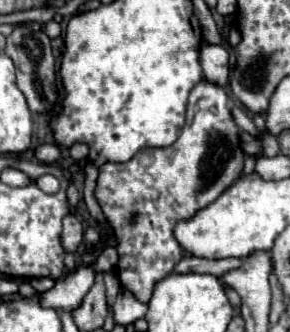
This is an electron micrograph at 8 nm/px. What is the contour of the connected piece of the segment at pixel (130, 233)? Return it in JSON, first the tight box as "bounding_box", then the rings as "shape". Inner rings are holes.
{"bounding_box":[95,79,245,303],"shape":[[[201,79],[189,93],[187,105],[187,123],[179,135],[179,139],[171,145],[171,153],[155,151],[155,149],[141,149],[131,161],[127,163],[105,163],[99,169],[99,179],[95,187],[95,197],[109,221],[115,229],[117,251],[119,251],[119,267],[117,277],[121,285],[135,293],[135,297],[143,303],[149,303],[155,285],[171,273],[175,263],[181,259],[181,245],[173,237],[173,227],[181,219],[193,217],[199,209],[207,207],[215,201],[231,183],[235,183],[241,175],[245,153],[239,147],[239,129],[233,123],[231,111],[227,107],[229,97],[223,87]]]}

